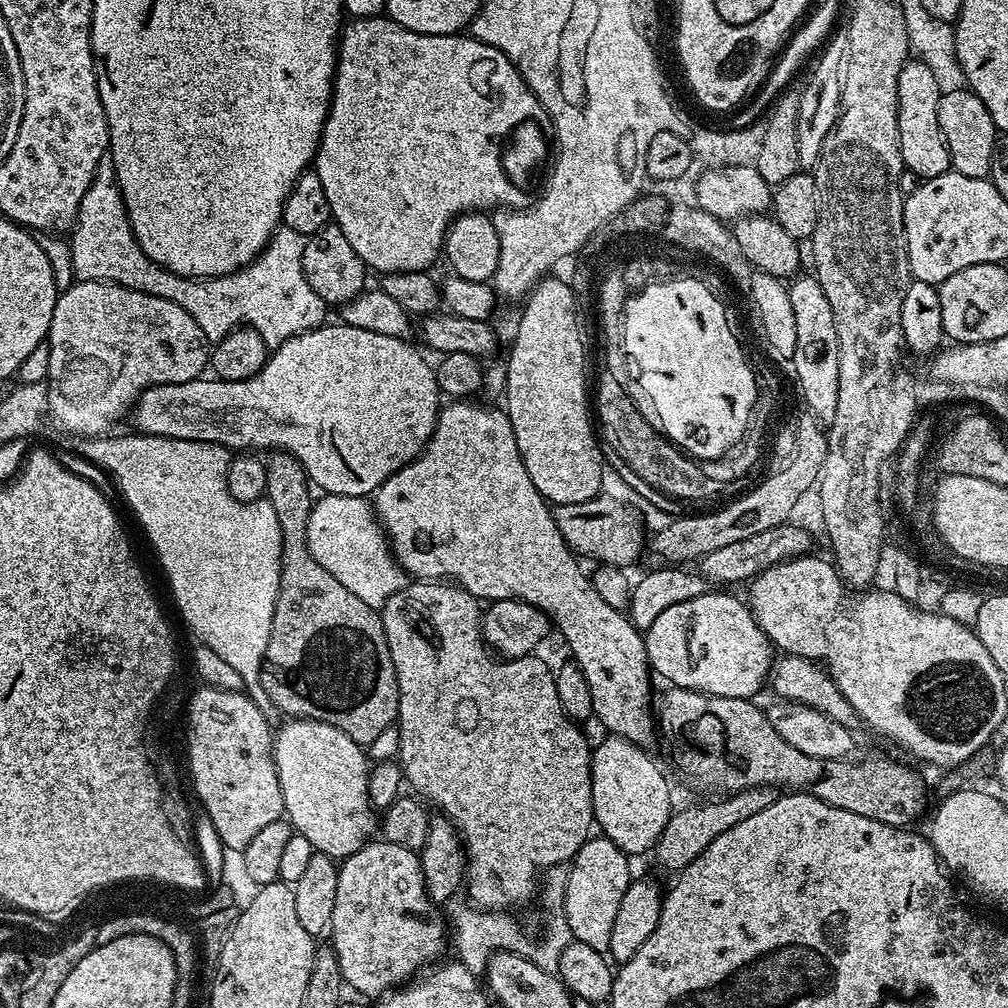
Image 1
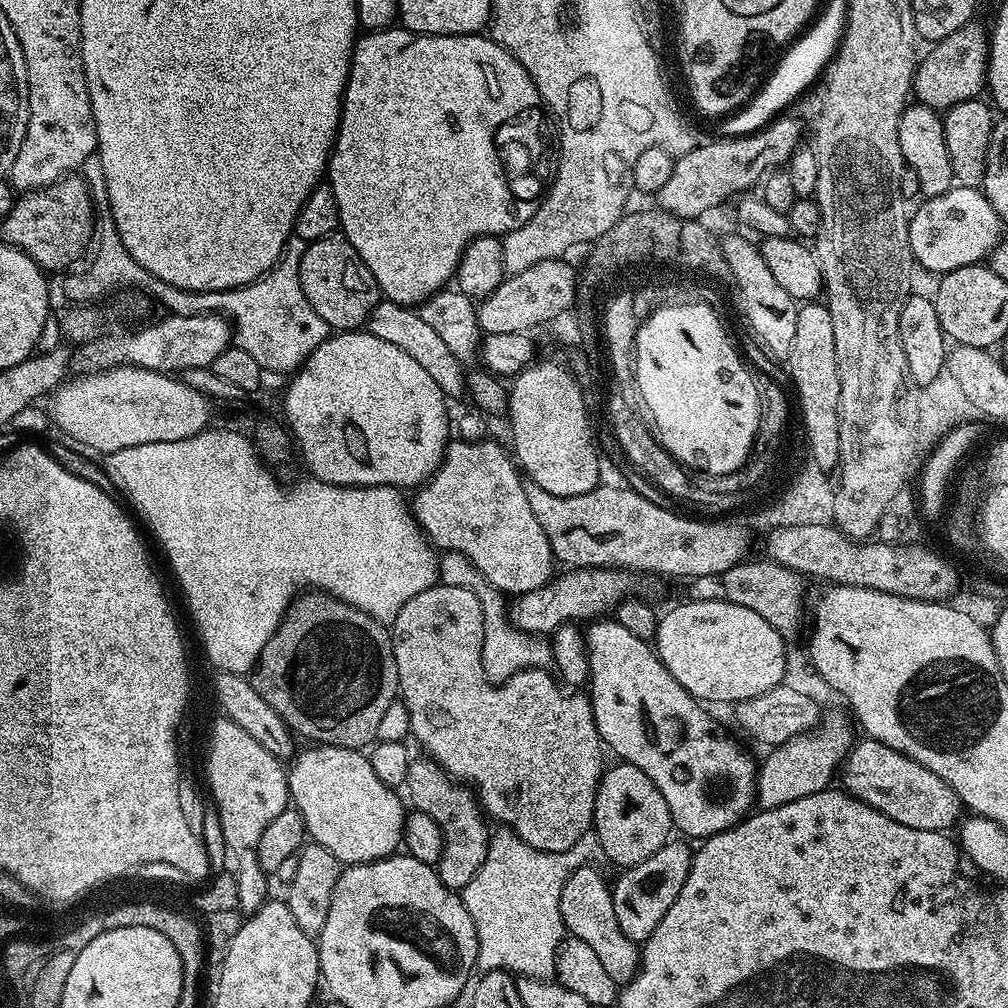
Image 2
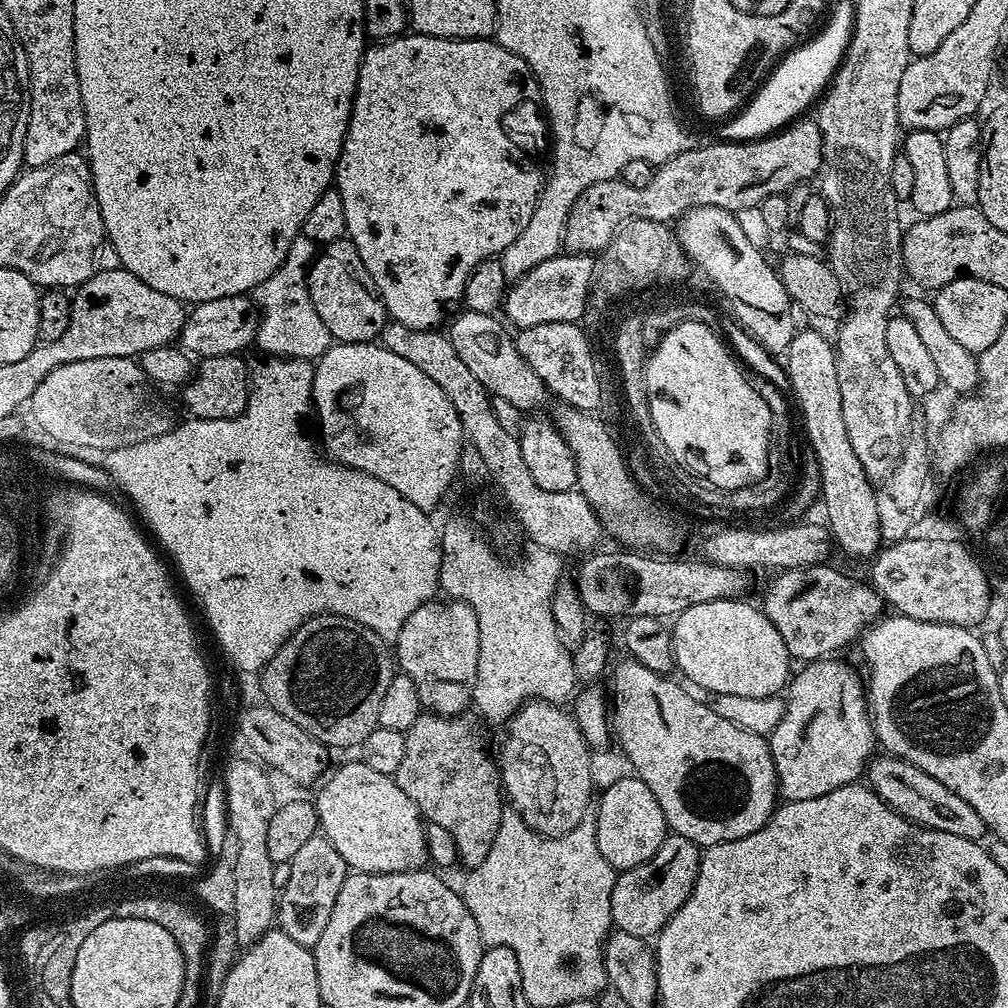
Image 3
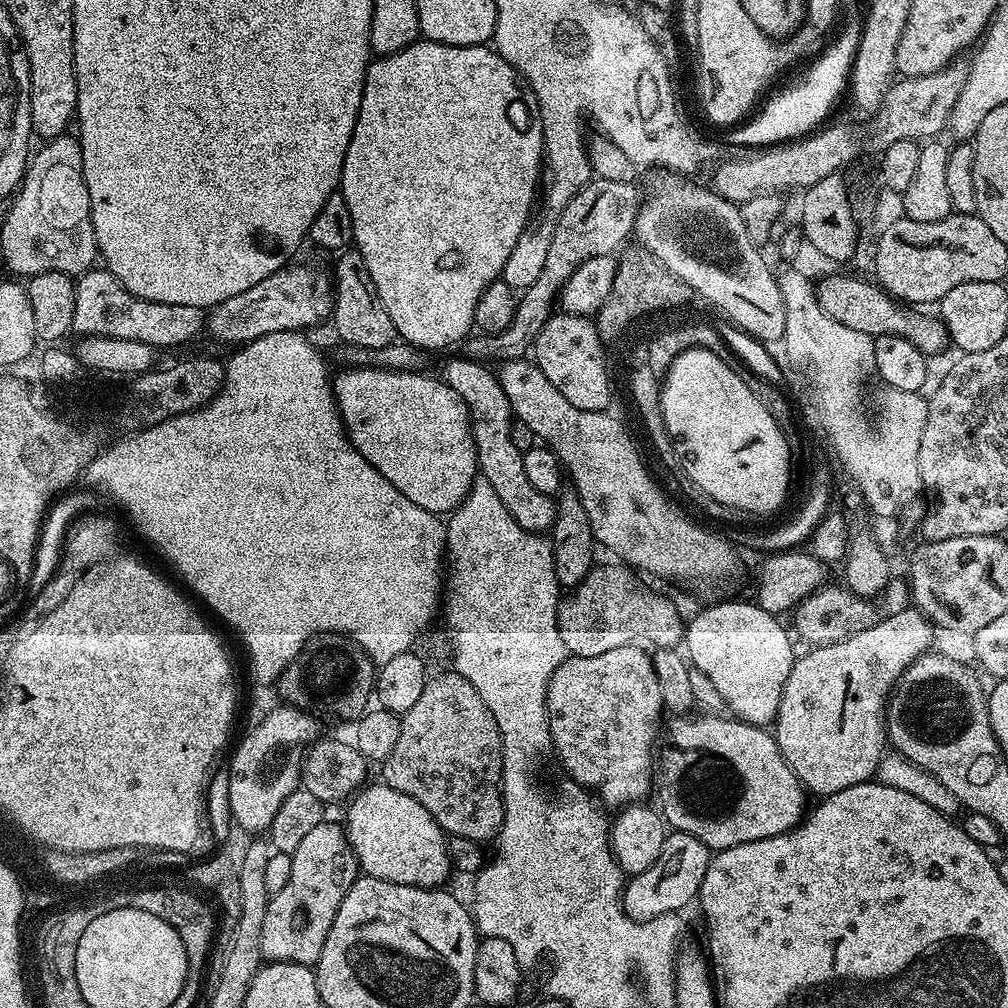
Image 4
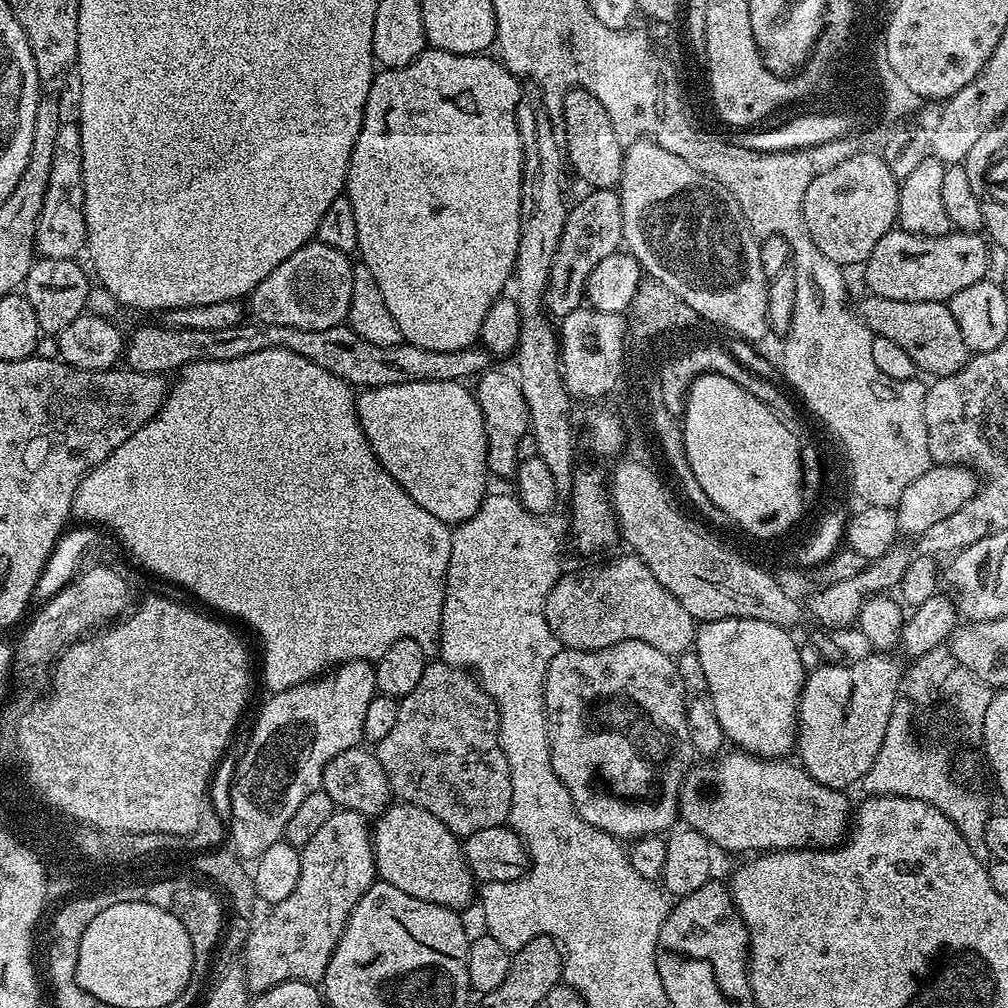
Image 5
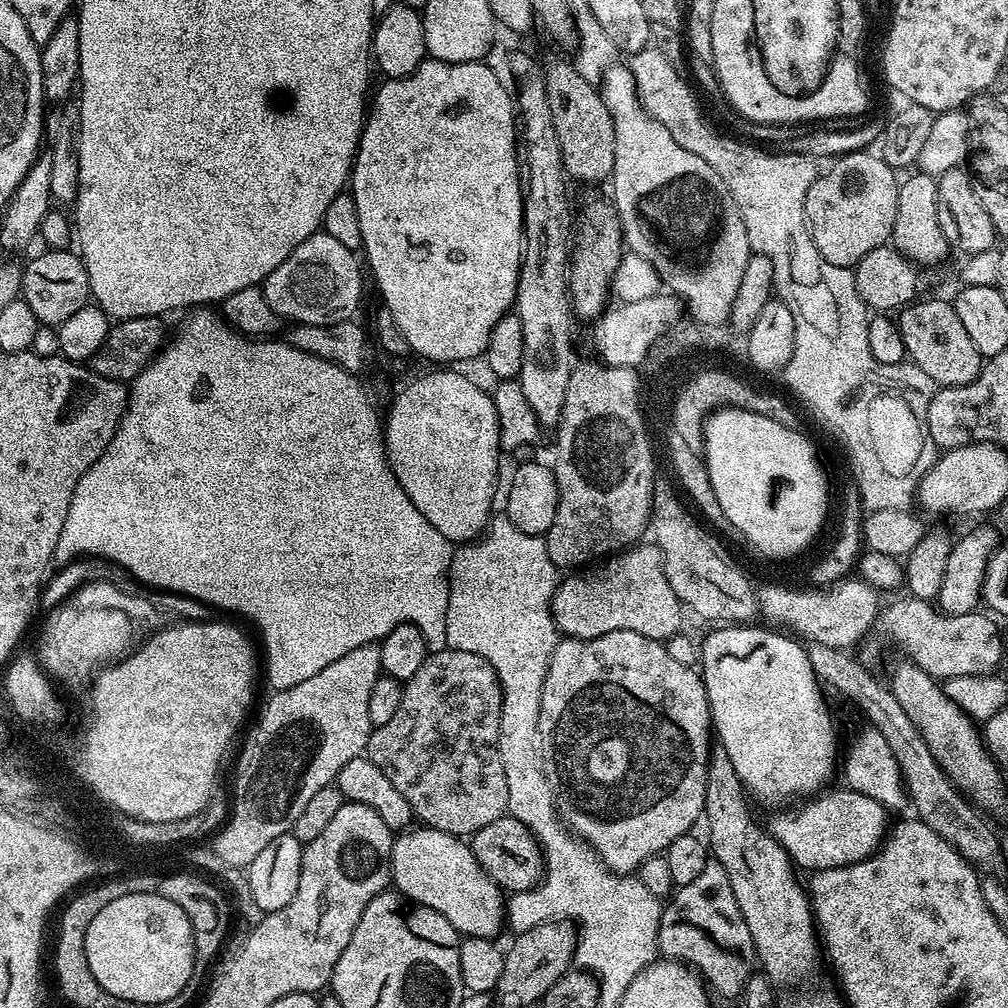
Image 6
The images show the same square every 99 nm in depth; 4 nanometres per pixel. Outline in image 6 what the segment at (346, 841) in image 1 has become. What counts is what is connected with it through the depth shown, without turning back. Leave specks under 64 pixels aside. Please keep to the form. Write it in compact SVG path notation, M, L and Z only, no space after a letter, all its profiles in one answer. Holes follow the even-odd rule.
M412 826L399 833L392 841L392 878L395 891L407 896L413 904L421 904L446 918L450 926L461 937L490 940L499 937L500 927L506 924L506 896L497 884L486 874L484 867L476 861L471 847L461 837L451 836L437 828Z

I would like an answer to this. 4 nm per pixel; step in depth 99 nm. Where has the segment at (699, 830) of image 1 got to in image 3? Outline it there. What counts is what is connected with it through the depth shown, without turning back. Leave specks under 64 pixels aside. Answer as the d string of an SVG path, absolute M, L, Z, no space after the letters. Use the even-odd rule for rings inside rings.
M825 658L822 660L813 660L805 663L800 673L791 677L790 683L787 685L786 699L784 700L784 713L782 714L782 722L778 722L778 726L768 737L769 748L771 750L772 761L775 764L776 783L778 792L785 801L789 800L805 800L806 798L818 798L822 794L830 794L830 790L838 790L847 784L855 784L865 775L866 769L873 759L874 753L878 748L876 739L876 731L872 729L872 717L868 714L868 697L866 695L866 684L860 676L852 668L847 668L842 661L836 660L840 658Z

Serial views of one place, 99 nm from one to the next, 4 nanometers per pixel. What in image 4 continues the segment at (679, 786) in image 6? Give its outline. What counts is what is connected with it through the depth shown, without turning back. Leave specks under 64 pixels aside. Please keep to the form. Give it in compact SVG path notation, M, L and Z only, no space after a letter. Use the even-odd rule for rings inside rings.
M635 643L620 646L616 650L609 650L606 654L597 655L590 658L576 657L569 655L558 666L558 670L554 670L554 674L548 683L548 697L546 698L546 706L548 707L548 729L552 735L551 747L556 748L556 756L564 763L564 768L569 772L571 779L579 784L581 788L595 794L601 805L607 806L612 810L619 810L627 805L635 804L645 799L647 792L651 793L654 788L654 749L657 747L656 735L661 735L662 720L660 724L660 715L666 712L664 699L662 698L662 690L658 690L658 674L654 674L654 666L652 665L652 657L643 647L637 646Z

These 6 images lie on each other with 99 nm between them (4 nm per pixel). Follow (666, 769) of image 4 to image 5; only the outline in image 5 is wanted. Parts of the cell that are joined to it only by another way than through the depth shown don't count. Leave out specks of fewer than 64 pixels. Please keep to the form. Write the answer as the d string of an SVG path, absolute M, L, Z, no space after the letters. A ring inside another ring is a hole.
M743 750L725 751L723 754L717 754L711 758L705 759L704 764L689 767L683 784L680 786L680 796L678 799L678 812L682 817L683 823L689 828L698 830L698 834L702 834L708 839L709 844L715 846L717 849L725 848L728 852L748 852L755 850L757 853L771 852L782 848L822 848L829 846L836 846L845 839L846 833L850 828L850 804L848 808L848 800L843 791L838 788L831 788L830 786L822 786L822 782L818 782L814 778L810 778L810 774L805 772L803 768L797 766L795 763L787 764L789 761L784 758L765 758L762 756L753 756L751 752Z

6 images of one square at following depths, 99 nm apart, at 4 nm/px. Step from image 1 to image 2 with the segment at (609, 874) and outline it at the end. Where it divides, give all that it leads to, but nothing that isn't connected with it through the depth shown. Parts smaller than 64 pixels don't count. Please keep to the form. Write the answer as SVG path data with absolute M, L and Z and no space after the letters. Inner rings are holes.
M583 864L569 872L562 886L560 913L567 935L577 936L586 942L598 954L603 969L616 983L623 986L636 977L640 970L641 945L622 934L622 926L618 926L618 918L614 918L614 902L610 880L592 868Z

